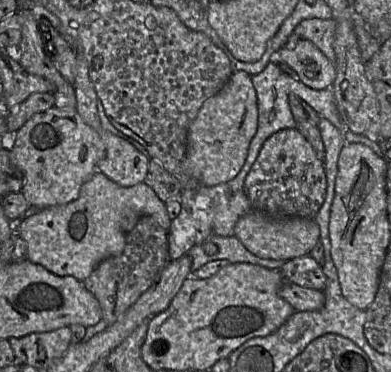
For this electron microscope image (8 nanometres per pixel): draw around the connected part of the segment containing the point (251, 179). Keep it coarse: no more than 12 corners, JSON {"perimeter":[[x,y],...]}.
{"perimeter":[[297,128],[263,143],[244,181],[252,208],[314,218],[324,162]]}

